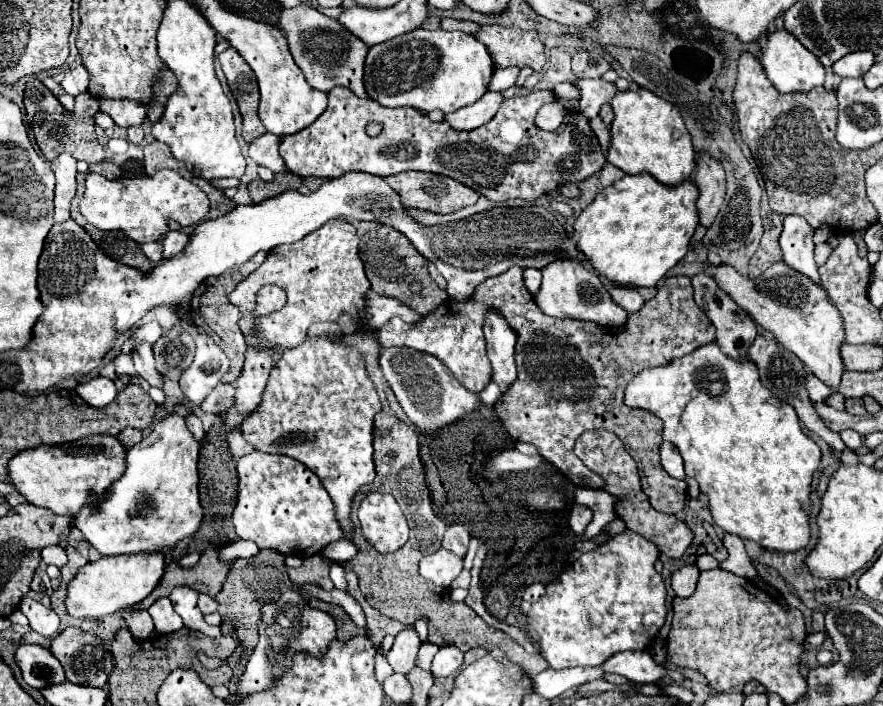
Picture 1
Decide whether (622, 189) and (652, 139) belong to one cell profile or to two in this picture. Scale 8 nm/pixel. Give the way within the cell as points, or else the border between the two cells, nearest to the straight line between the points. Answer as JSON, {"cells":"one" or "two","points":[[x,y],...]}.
{"cells":"two","points":[[627,174],[635,175],[641,172],[648,172],[659,182],[667,184],[667,186],[677,186],[681,182],[692,179]]}

